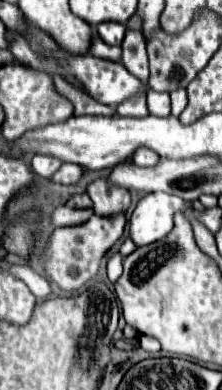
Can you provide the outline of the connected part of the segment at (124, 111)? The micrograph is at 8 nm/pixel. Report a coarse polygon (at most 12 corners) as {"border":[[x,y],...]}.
{"border":[[145,95],[117,105],[117,115],[149,115]]}

